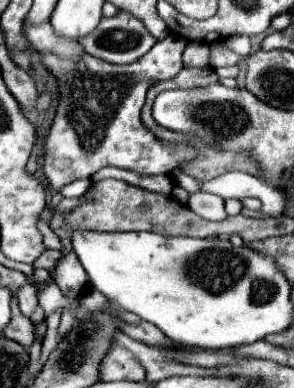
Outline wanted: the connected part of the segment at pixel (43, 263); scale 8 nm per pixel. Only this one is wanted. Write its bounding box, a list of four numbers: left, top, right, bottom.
[33,250,61,270]

